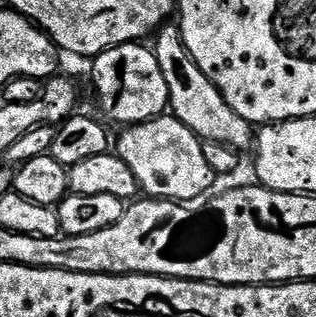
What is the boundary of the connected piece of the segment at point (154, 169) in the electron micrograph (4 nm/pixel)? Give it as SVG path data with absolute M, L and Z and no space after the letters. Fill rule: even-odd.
M165 115L141 125L127 126L121 133L124 134L117 141L115 138L114 152L130 171L134 171L134 179L149 198L196 203L209 192L214 174L210 163L206 163L205 142L190 131L186 123Z

